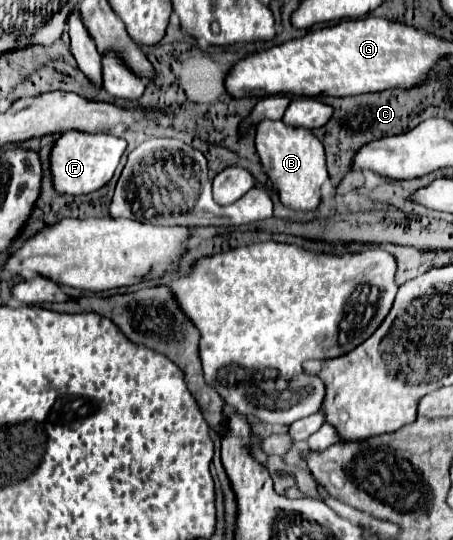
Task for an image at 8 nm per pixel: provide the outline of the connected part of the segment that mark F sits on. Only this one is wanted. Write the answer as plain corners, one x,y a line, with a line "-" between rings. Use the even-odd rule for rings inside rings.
83,131
61,133
61,137
53,143
49,153
49,171
53,189
61,195
87,195
101,189
113,177
113,171
117,169
123,151
125,141
109,133
103,135

